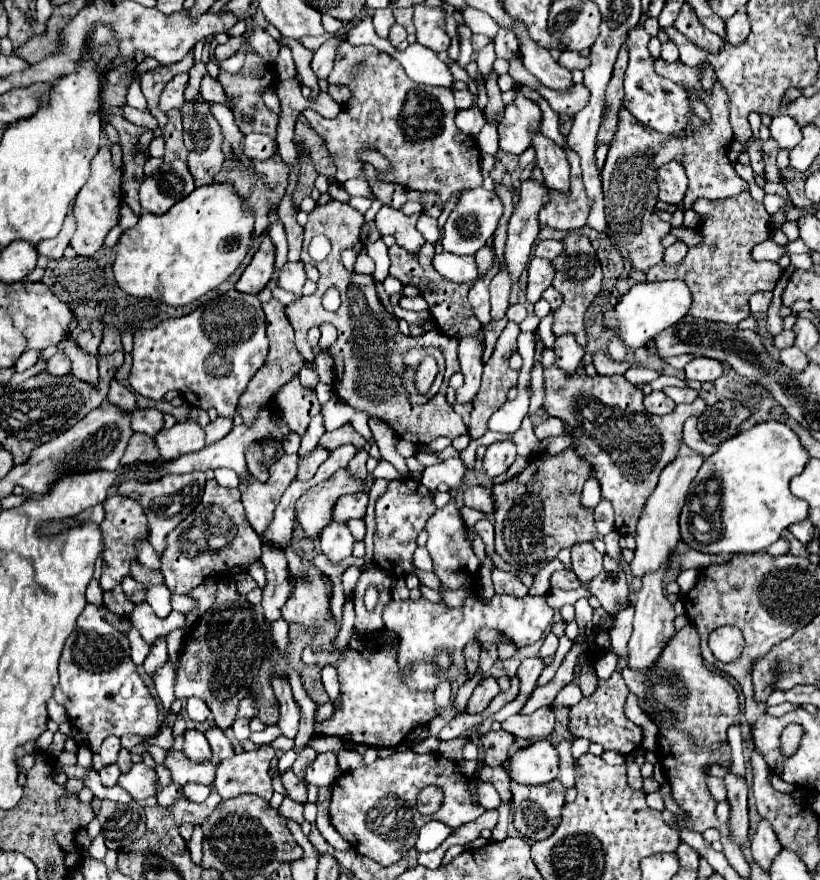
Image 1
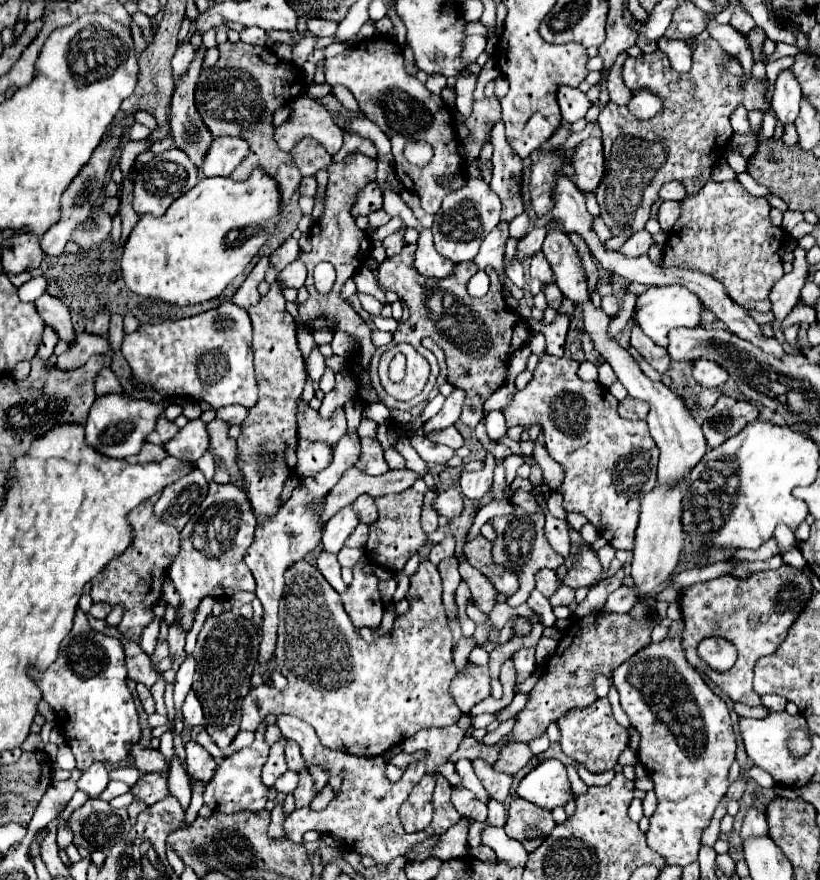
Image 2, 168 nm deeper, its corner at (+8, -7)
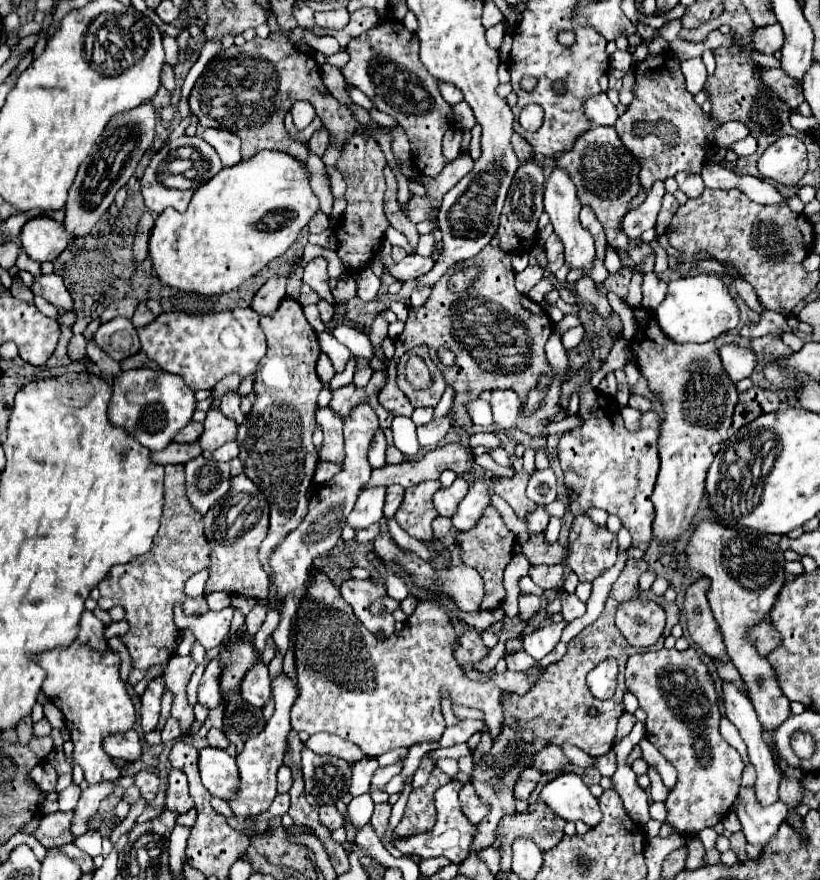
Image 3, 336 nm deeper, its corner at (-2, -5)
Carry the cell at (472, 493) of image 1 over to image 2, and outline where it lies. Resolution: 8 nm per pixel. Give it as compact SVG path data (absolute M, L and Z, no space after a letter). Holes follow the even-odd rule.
M450 487L446 491L438 491L436 499L432 501L432 507L438 515L444 515L448 519L462 513L462 493L458 487Z

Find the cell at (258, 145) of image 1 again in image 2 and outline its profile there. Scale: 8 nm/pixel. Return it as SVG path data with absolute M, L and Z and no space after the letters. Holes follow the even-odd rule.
M214 137L208 147L208 155L204 157L204 177L228 177L248 155L248 151L248 143L240 137Z

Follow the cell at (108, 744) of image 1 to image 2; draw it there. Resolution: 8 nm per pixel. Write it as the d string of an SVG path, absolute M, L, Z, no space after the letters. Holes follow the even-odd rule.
M94 763L80 779L78 779L78 789L84 791L90 799L98 799L98 795L106 789L108 785L108 769L104 763Z

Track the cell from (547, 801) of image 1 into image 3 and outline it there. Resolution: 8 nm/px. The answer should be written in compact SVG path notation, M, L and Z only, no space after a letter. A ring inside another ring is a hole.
M538 801L526 813L512 813L502 817L496 827L496 841L512 843L516 837L532 839L542 851L552 849L564 835L562 817L558 817L546 803Z

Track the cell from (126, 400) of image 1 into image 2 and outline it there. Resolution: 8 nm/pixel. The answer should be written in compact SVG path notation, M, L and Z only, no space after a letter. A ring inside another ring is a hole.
M104 367L100 375L96 377L96 395L106 395L106 393L120 393L122 385L114 371L110 367Z

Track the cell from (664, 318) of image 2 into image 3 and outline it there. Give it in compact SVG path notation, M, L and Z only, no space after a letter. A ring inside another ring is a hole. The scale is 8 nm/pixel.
M690 275L668 283L666 299L652 311L658 327L674 343L706 343L738 325L738 307L726 283L716 275Z

